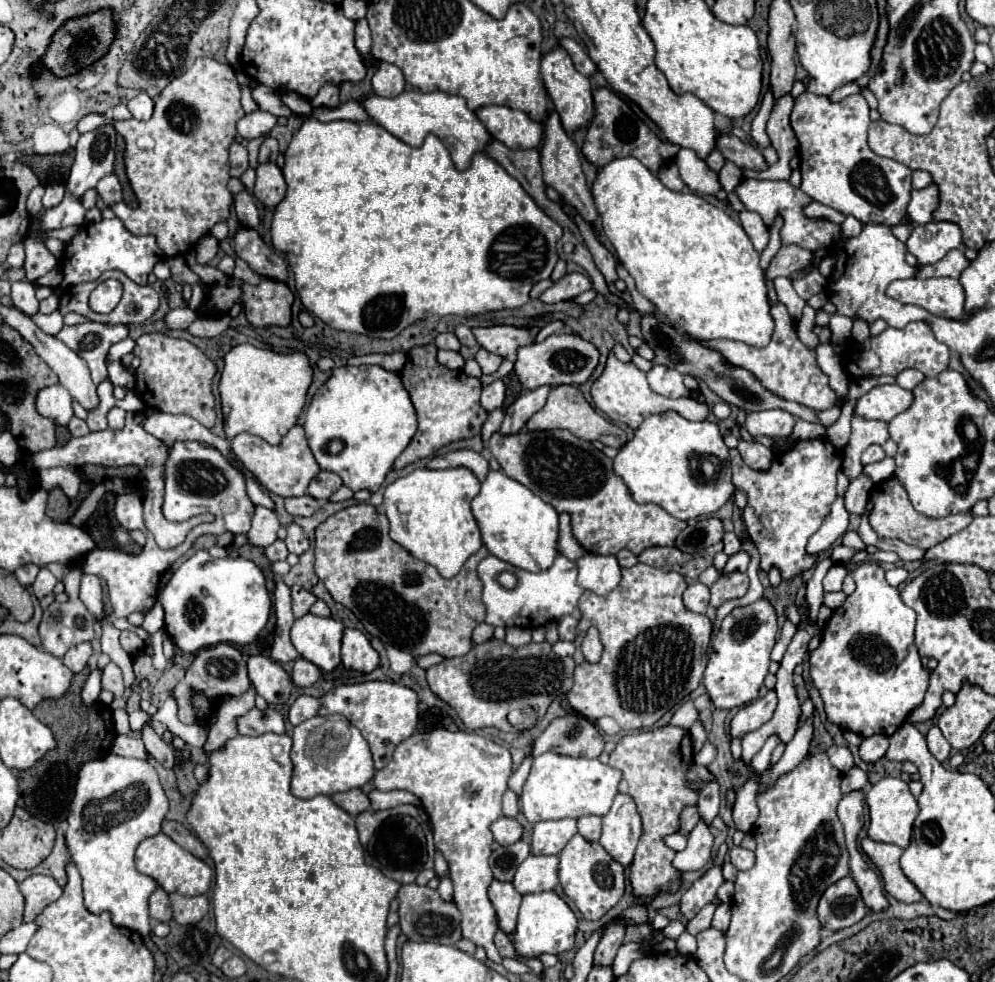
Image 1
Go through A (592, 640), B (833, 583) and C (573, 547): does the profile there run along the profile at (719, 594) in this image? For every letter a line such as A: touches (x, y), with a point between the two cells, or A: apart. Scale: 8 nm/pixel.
A: apart
B: apart
C: apart

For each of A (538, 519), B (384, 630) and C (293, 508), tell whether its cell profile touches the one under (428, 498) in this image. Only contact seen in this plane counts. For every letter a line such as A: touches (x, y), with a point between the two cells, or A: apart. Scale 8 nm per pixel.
A: touches (474, 516)
B: touches (417, 557)
C: apart

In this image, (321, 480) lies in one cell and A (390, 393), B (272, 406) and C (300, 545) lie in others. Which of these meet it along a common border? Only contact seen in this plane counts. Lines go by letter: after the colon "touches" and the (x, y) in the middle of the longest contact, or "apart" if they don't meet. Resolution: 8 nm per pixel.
A: touches (334, 473)
B: apart
C: apart

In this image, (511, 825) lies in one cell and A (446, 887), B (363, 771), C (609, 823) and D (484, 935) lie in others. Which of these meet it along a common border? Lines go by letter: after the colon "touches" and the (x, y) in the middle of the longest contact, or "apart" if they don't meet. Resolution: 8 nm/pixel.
A: apart
B: apart
C: apart
D: touches (490, 827)

